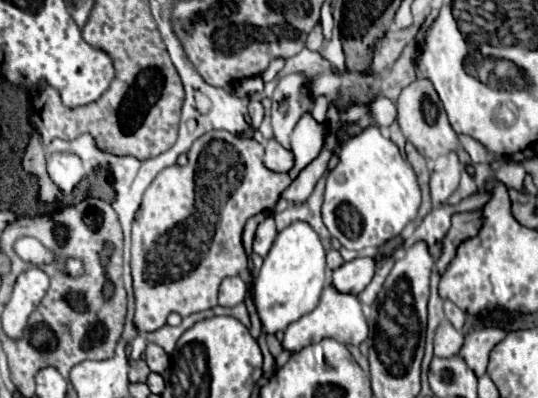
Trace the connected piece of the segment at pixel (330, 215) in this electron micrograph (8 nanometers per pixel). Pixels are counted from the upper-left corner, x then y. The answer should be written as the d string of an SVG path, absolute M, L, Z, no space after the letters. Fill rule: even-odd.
M376 125L342 143L338 165L328 173L322 219L330 235L346 249L380 247L416 219L421 204L421 190L414 169L400 155L398 147L382 137Z

